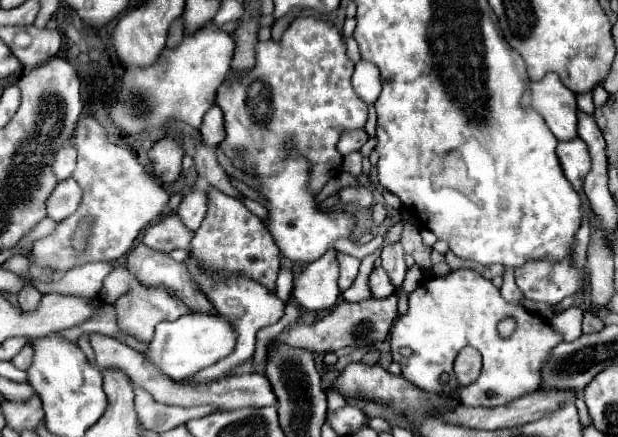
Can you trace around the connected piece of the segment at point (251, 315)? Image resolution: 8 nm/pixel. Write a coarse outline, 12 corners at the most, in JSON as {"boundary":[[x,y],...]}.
{"boundary":[[193,258],[187,268],[215,310],[231,320],[235,348],[187,382],[209,384],[251,360],[259,328],[285,304],[249,278],[213,282]]}

